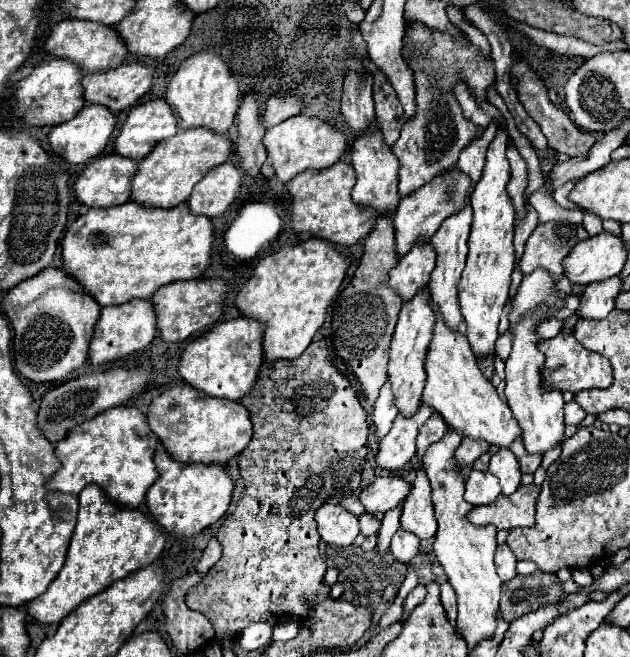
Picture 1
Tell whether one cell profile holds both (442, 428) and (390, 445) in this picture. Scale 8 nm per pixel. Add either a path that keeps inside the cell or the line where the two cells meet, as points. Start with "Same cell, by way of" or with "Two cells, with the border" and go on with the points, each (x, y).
Two cells, with the border (416, 454), (418, 433), (420, 432), (422, 425), (424, 425), (424, 423), (435, 412)

